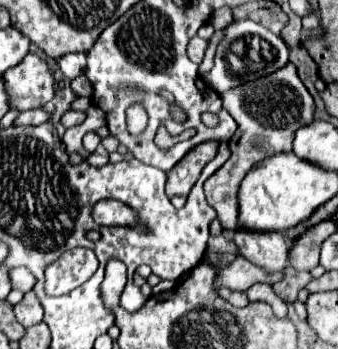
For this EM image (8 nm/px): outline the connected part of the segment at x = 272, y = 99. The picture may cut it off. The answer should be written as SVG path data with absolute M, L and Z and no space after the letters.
M290 62L286 64L286 68L280 68L278 72L266 78L260 78L254 84L248 82L234 90L224 92L222 102L224 102L224 108L236 120L238 130L230 140L232 154L228 162L204 182L204 192L206 192L208 204L218 212L218 220L222 222L222 228L234 230L238 220L236 192L242 178L248 174L248 170L254 164L262 162L266 156L292 150L294 132L314 120L314 100L306 90L306 86L302 84L296 66Z

